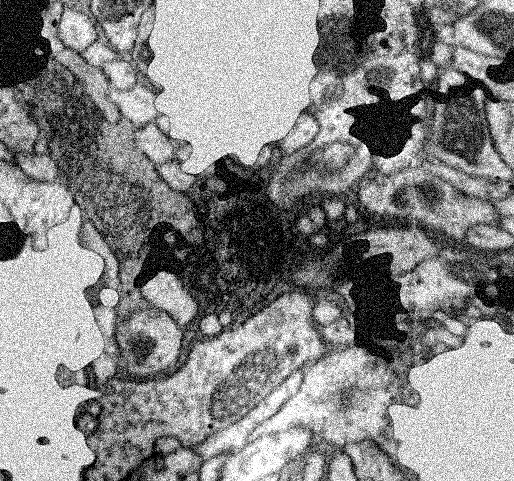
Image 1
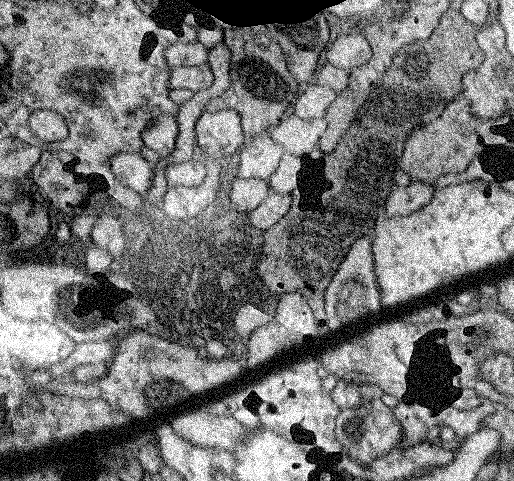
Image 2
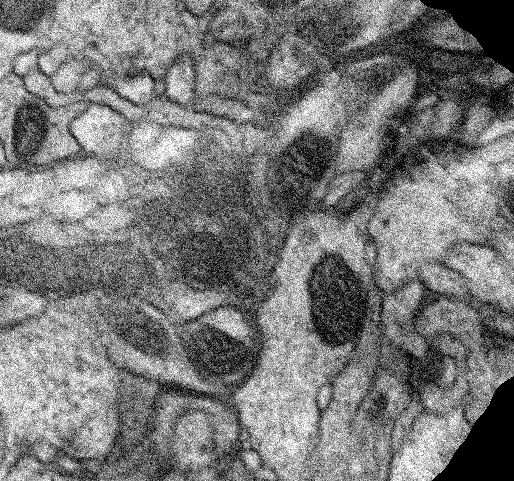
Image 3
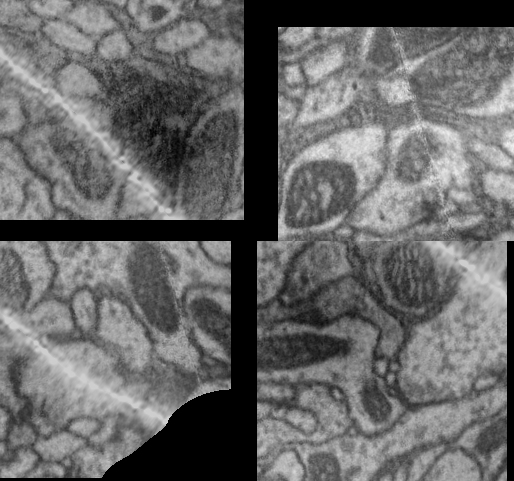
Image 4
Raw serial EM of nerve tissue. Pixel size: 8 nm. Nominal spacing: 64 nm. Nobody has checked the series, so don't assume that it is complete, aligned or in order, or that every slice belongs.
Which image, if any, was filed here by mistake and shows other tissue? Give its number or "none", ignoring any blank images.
none

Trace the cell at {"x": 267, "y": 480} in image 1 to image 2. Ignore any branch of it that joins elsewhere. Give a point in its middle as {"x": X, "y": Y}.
{"x": 171, "y": 478}

